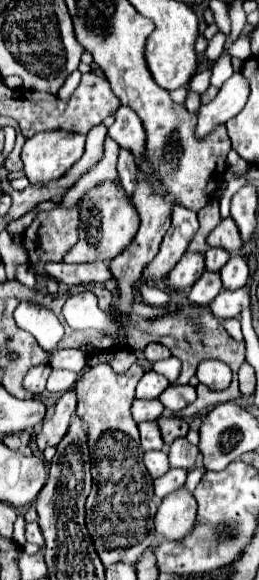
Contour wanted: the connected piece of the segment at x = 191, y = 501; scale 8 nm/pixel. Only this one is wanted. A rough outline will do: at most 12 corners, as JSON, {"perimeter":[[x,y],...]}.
{"perimeter":[[181,487],[157,509],[155,529],[169,541],[191,533],[195,497]]}

